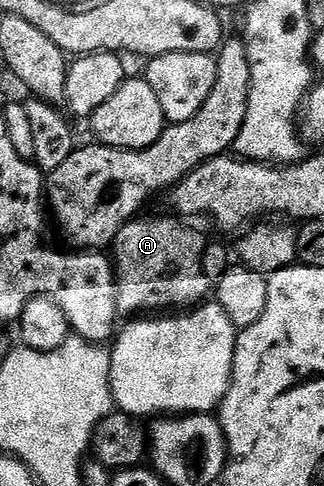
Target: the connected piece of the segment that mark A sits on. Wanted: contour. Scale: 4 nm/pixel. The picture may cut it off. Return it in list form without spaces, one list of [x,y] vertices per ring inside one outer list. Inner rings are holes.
[[[144,216],[128,221],[118,231],[116,244],[110,249],[116,270],[117,314],[156,315],[161,311],[188,311],[199,306],[210,293],[210,282],[202,271],[206,238],[179,216]]]

